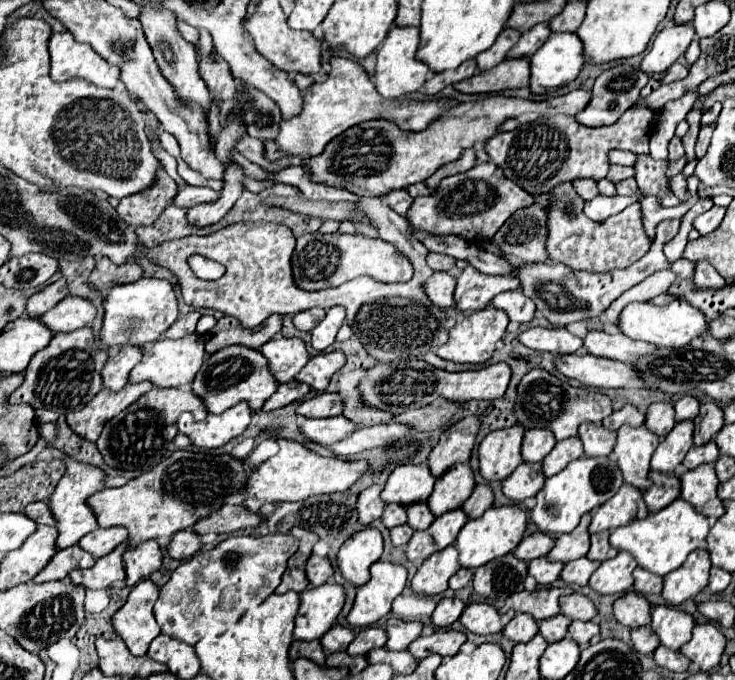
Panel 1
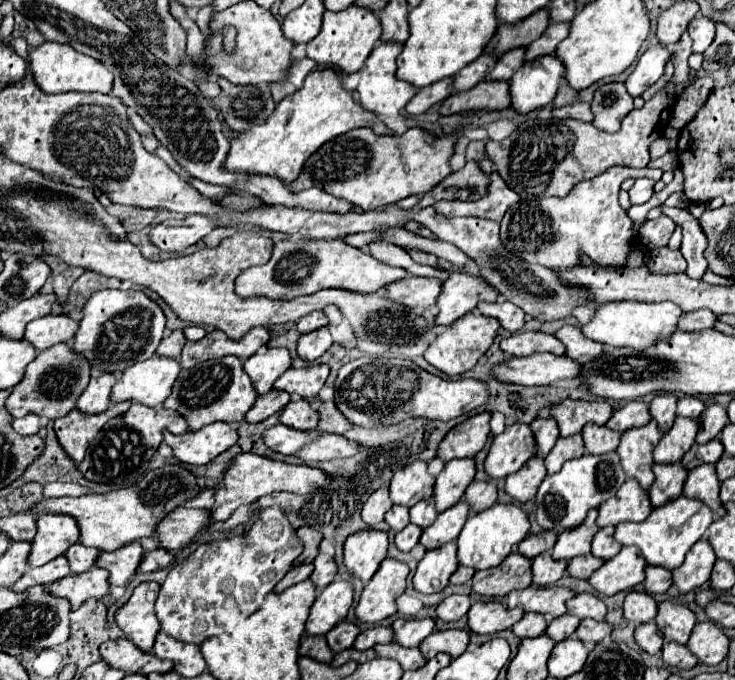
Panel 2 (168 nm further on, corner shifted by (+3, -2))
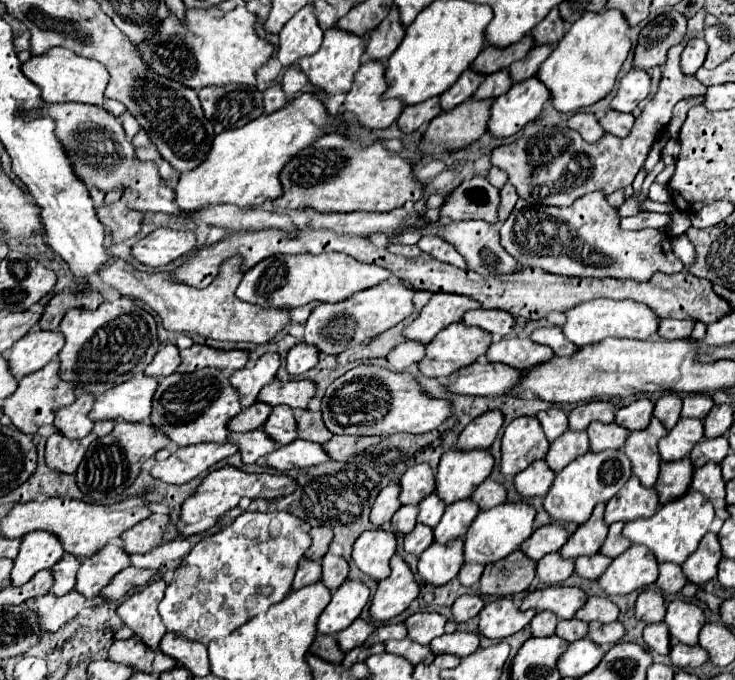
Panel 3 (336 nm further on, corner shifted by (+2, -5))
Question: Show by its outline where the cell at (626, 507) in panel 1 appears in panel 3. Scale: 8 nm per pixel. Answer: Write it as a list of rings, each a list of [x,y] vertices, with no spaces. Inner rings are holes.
[[[636,476],[620,488],[620,492],[606,504],[604,522],[632,522],[638,518],[650,518],[656,514],[660,502],[654,488],[644,488]]]

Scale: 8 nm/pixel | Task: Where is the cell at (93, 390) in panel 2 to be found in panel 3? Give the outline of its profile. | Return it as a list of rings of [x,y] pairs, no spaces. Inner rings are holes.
[[[88,392],[80,394],[74,404],[70,404],[66,408],[60,408],[56,412],[54,428],[60,430],[64,436],[68,436],[72,440],[84,438],[94,428],[94,422],[88,420],[88,412],[92,410],[94,400],[96,400],[96,396],[92,396]]]

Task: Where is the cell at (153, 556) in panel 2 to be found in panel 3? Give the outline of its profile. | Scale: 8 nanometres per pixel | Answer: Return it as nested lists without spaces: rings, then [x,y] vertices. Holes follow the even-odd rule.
[[[124,568],[120,574],[116,574],[112,578],[112,582],[102,588],[102,596],[108,600],[120,600],[124,598],[128,592],[146,586],[154,576],[158,574],[158,570],[148,570],[148,568]]]

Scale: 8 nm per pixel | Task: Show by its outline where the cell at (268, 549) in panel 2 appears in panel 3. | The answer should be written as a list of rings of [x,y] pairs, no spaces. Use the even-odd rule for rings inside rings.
[[[244,512],[228,528],[202,538],[176,568],[172,582],[166,588],[166,596],[158,606],[166,628],[188,640],[208,644],[228,636],[258,612],[280,602],[290,592],[298,562],[312,544],[310,536],[298,526],[300,520],[288,512]]]

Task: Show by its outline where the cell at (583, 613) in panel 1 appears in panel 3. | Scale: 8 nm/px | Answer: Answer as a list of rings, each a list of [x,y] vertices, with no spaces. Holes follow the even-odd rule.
[[[592,596],[586,600],[586,604],[576,612],[576,618],[582,622],[614,622],[618,618],[618,608],[612,604],[610,598]]]

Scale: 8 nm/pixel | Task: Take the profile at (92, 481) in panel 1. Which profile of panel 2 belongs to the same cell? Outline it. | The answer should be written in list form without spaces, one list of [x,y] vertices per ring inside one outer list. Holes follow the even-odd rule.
[[[37,515],[35,519],[37,533],[31,541],[27,563],[31,567],[41,567],[63,555],[79,539],[79,527],[75,525],[73,517],[63,515]]]

